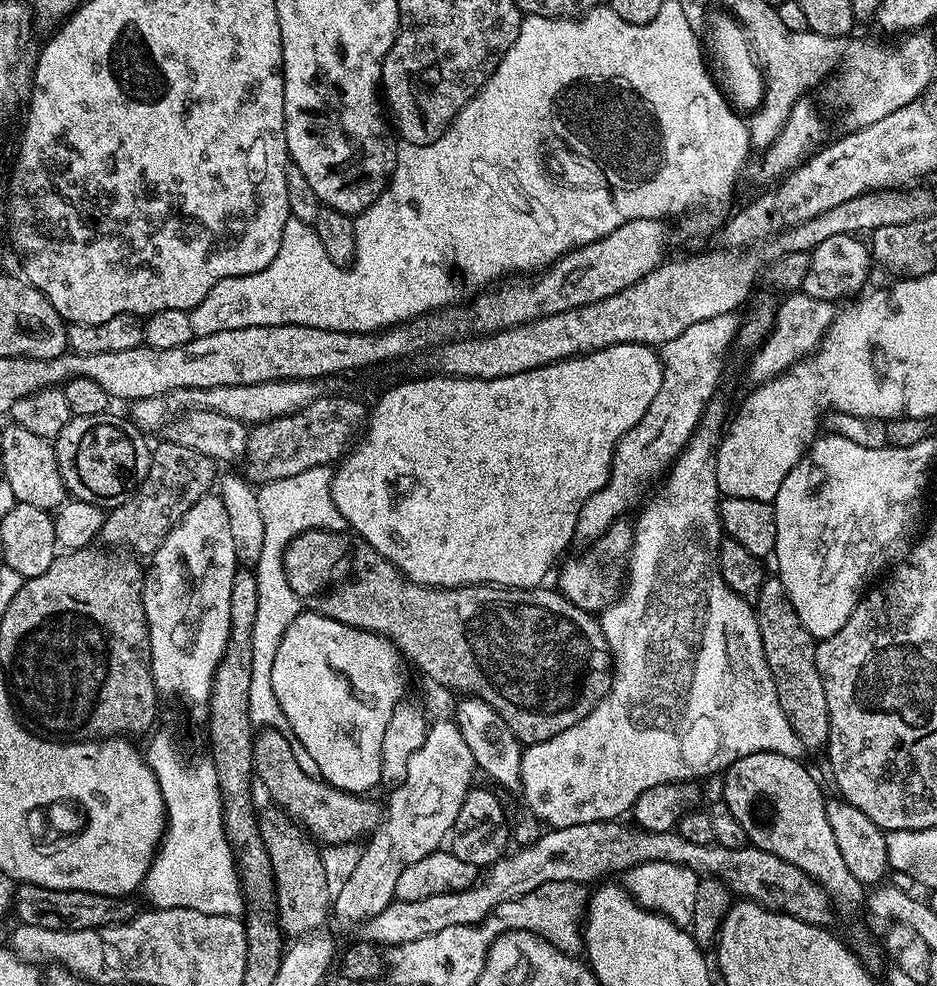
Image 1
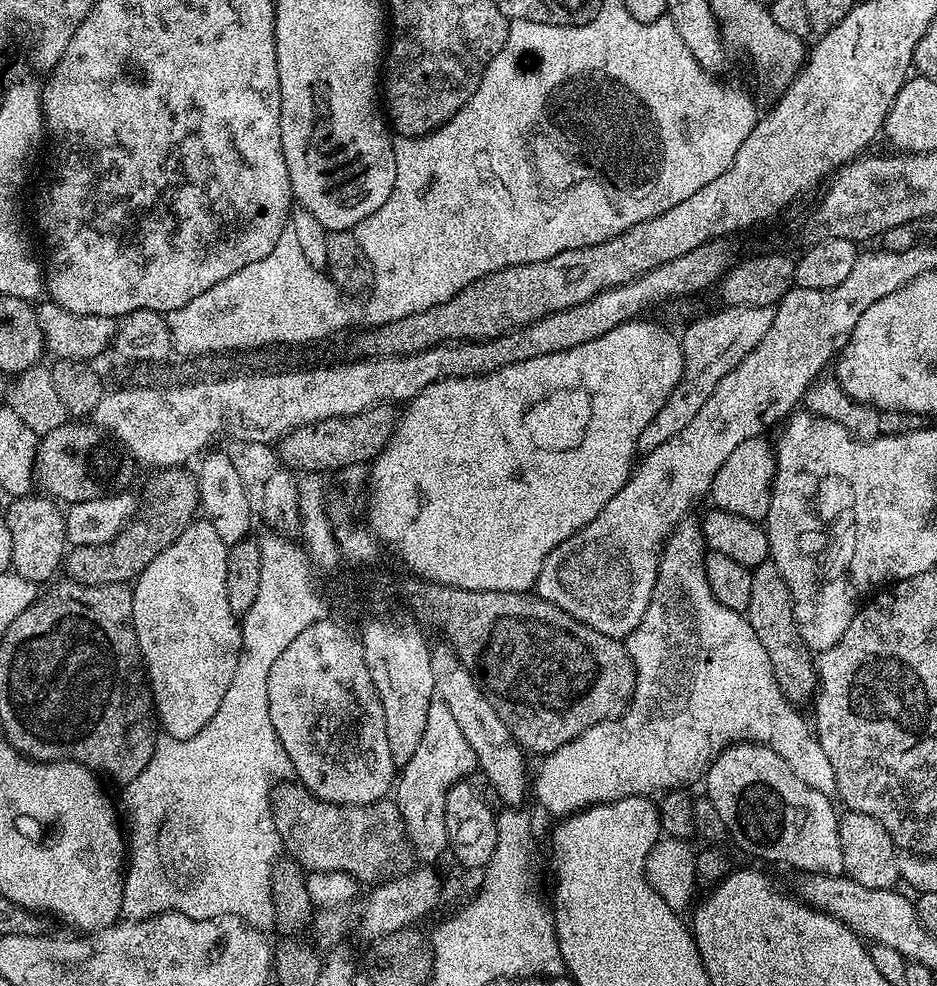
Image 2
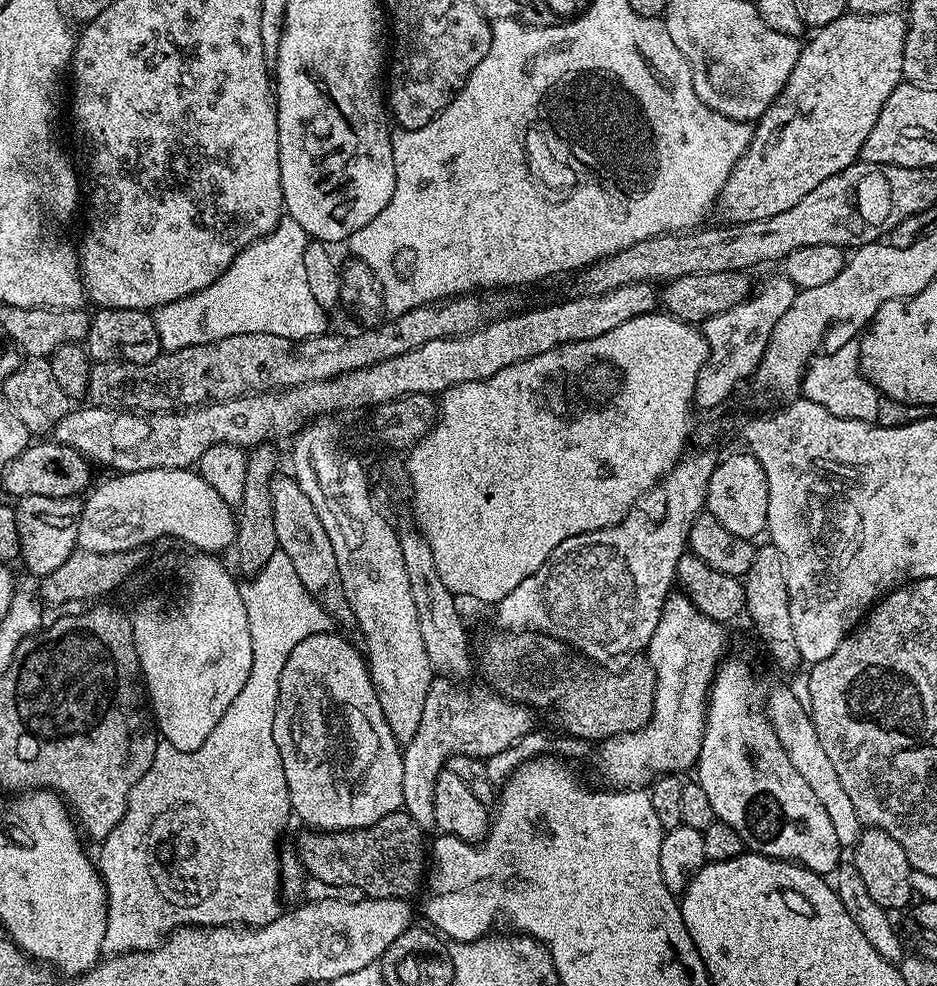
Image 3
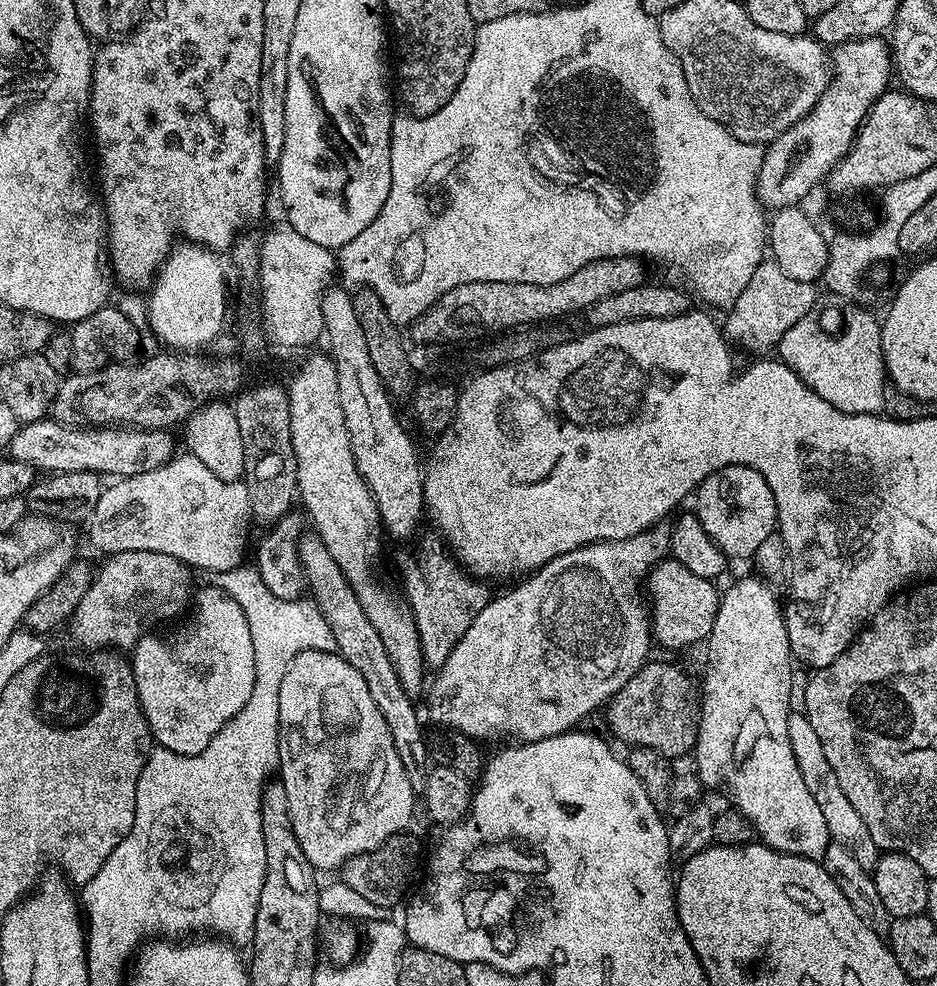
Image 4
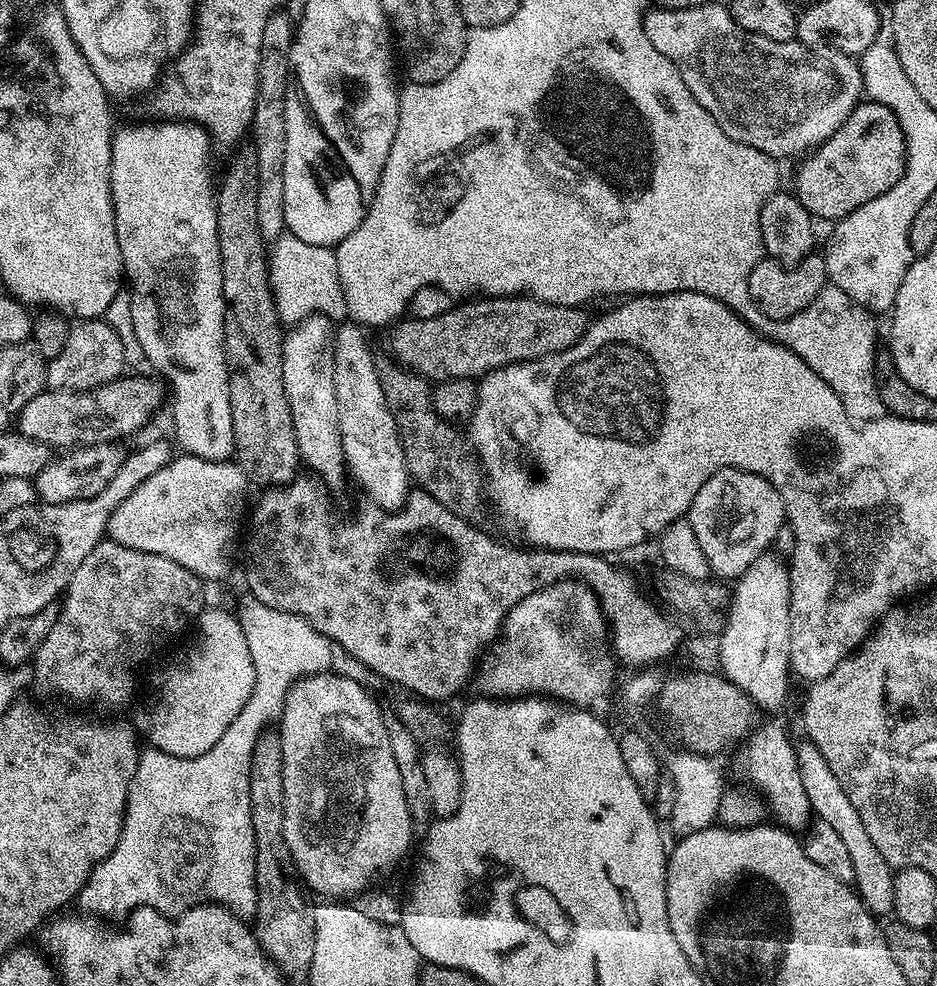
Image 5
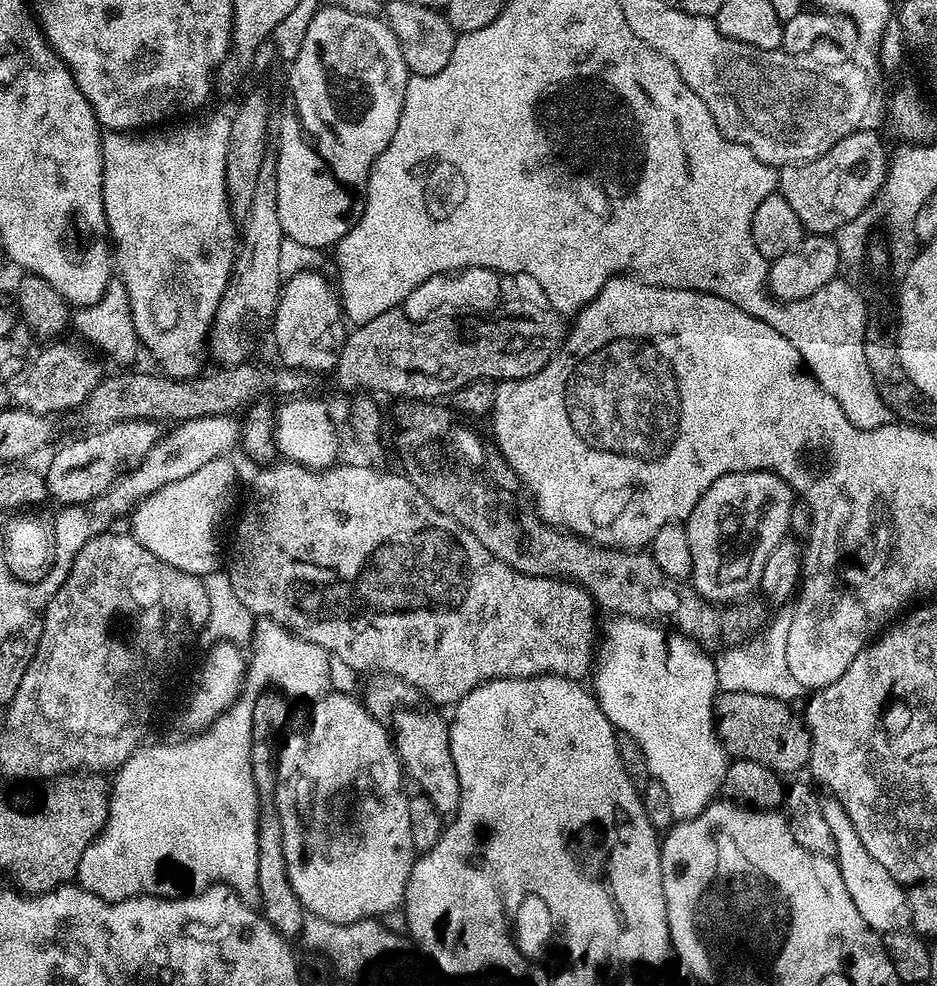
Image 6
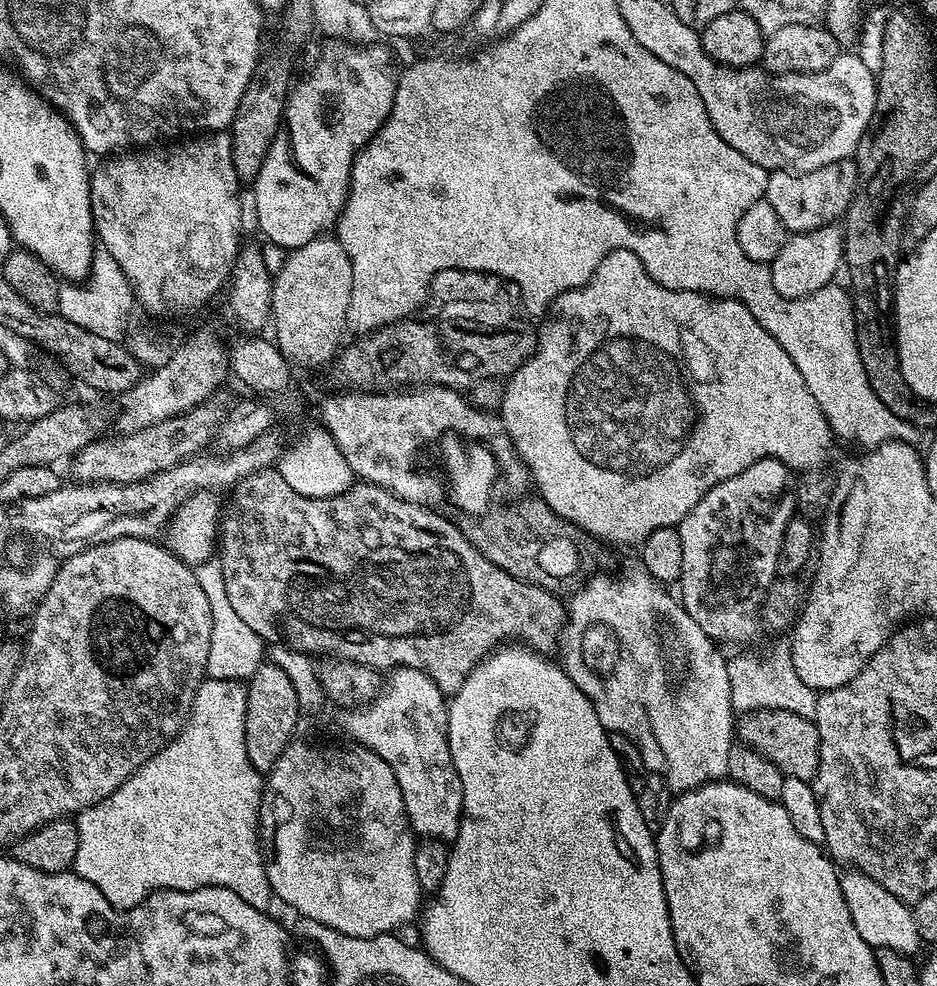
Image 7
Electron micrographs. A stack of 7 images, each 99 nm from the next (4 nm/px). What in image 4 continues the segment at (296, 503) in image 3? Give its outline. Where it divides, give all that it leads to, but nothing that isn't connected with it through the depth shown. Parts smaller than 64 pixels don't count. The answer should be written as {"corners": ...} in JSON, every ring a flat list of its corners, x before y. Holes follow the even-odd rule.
{"corners":[[301,535,298,555,300,565,304,568,303,579,307,587,308,584,312,587,311,599,334,634,335,651,339,652,343,660,350,662,350,666,354,666,358,674,362,674,362,679,370,689,370,698,374,698,374,706,378,706,382,718,386,718,386,730,390,730,390,738,394,738,394,750,398,750,398,758,402,758,402,766,410,778,410,786,417,794,423,793,426,765,430,757,424,732,420,729,420,716,412,705,413,697,398,682,390,654,386,654,386,646,382,646,382,638,378,638,378,630,370,626,370,618,366,618,355,590,349,586,338,562,334,562,334,554,326,550,320,536]]}

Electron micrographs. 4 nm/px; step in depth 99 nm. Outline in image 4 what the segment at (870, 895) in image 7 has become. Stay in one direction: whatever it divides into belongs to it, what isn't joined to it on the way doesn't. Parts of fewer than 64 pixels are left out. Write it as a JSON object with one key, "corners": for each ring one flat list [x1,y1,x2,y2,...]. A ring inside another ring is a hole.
{"corners":[[796,710,788,717,788,729,790,730,790,746,794,750,794,762,798,762,798,770,802,770,802,778,806,781,806,786,810,789,810,794,814,794,814,802,822,809,822,815,826,817,826,830,829,837,835,843,846,846,850,854,858,862,858,866,866,869,876,867,877,860,882,855,882,850,870,838,870,830,866,830,866,822,862,822,858,810,854,810,854,805,850,798,846,798,842,786,838,786,838,777,834,770,830,770,830,762,826,762,826,753,822,750,822,738,814,731,814,726,810,726,807,716,803,711]]}

